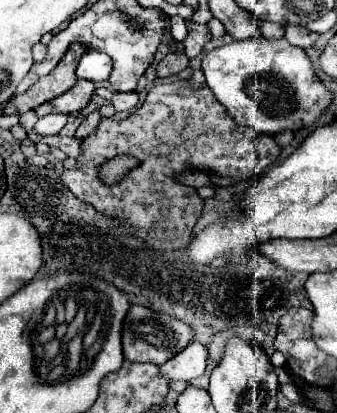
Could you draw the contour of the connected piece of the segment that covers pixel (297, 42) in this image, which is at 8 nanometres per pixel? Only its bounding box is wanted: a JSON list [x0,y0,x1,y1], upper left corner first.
[286,26,318,48]

